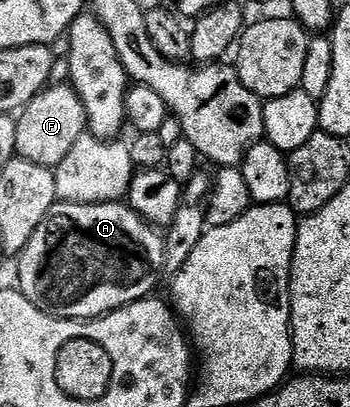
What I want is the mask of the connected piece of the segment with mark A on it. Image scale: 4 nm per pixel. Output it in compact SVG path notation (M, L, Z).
M58 200L43 216L35 236L16 259L19 266L21 294L44 314L56 318L88 320L102 318L112 310L122 310L127 304L148 298L154 293L157 281L165 268L165 234L150 226L140 214L124 201L103 204L71 204Z

